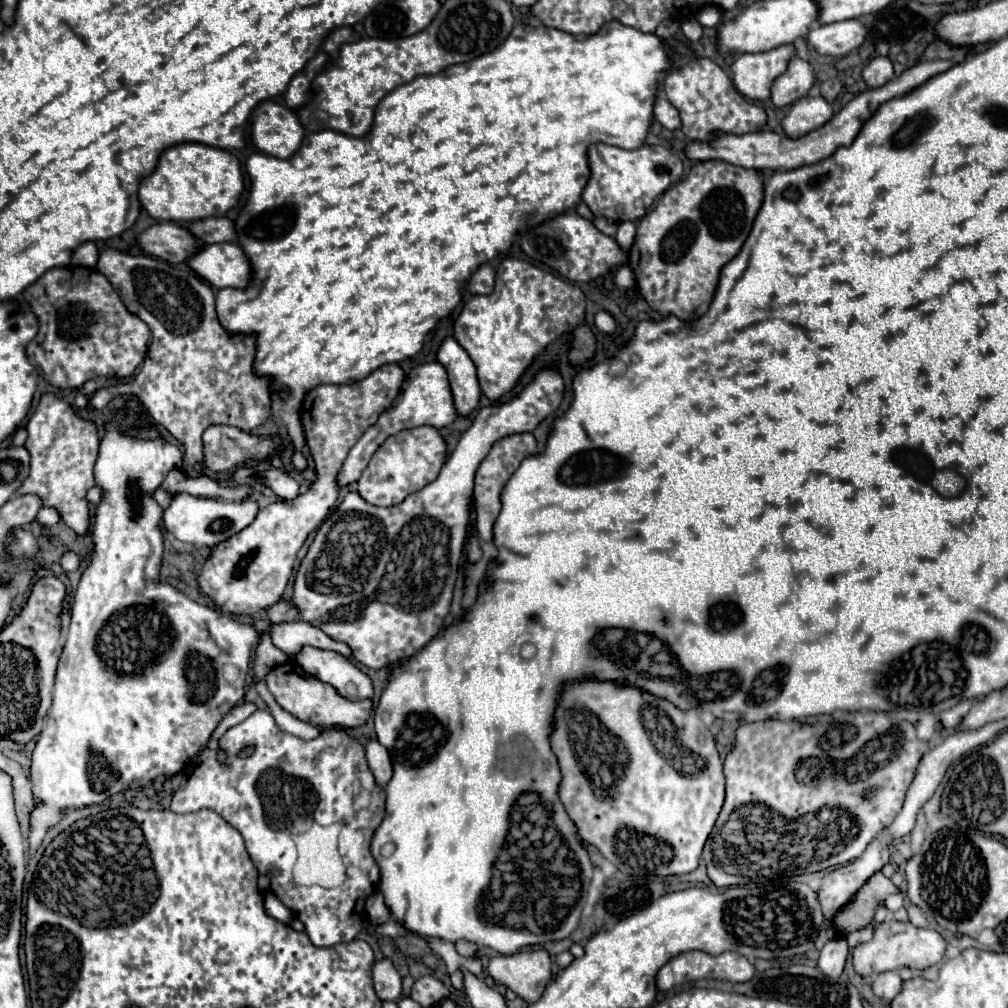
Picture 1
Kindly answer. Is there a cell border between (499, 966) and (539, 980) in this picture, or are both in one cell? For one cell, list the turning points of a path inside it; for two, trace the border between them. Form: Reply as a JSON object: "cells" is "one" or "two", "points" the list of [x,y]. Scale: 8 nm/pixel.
{"cells":"one","points":[[515,981]]}

